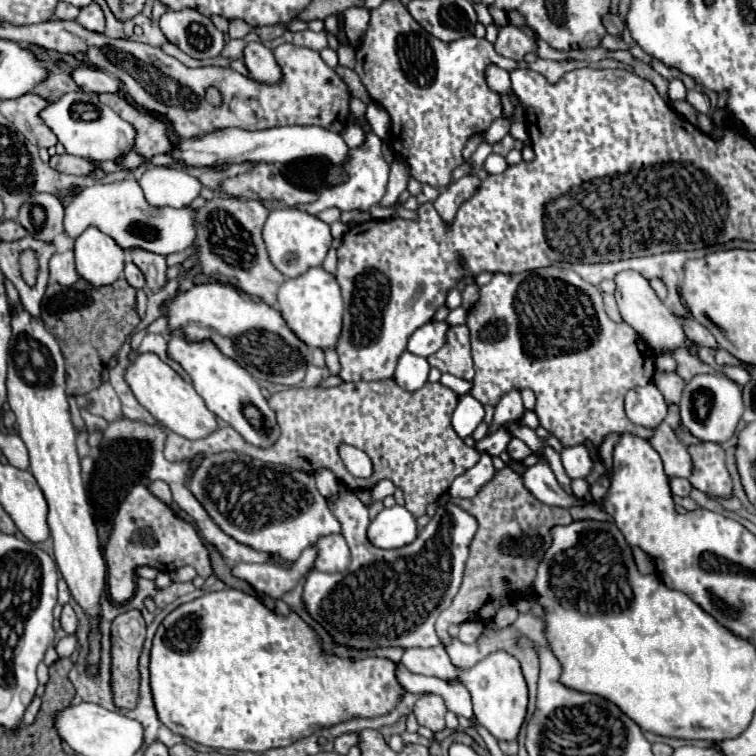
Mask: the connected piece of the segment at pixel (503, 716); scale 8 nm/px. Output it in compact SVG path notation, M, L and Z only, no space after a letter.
M505 650L491 652L471 670L455 670L453 678L459 678L471 694L473 712L477 720L497 738L497 740L515 740L527 712L527 686L523 686L523 674L519 660Z

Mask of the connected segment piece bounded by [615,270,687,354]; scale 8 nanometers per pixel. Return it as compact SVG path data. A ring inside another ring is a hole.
M629 270L627 272L619 272L615 276L615 282L617 282L615 300L617 300L617 306L619 306L619 312L621 312L623 322L627 322L647 342L647 346L651 346L651 350L655 354L675 352L677 348L683 348L685 346L687 336L685 336L683 328L679 326L679 320L657 298L657 294L649 286L649 282L639 272L629 272Z

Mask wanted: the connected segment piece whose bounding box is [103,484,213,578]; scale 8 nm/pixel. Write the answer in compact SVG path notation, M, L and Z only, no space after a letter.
M135 484L125 500L119 506L119 512L113 520L113 530L105 546L107 564L135 564L135 566L153 566L161 572L173 572L181 566L193 566L201 578L213 574L209 552L199 538L197 530L177 518L157 496L153 496L143 484Z

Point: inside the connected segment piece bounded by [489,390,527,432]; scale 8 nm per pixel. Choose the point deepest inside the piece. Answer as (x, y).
(510, 407)

